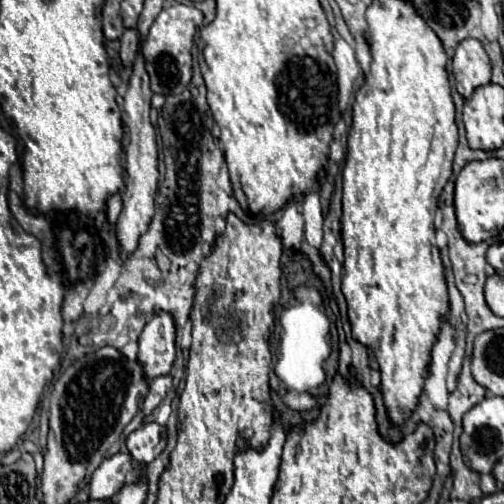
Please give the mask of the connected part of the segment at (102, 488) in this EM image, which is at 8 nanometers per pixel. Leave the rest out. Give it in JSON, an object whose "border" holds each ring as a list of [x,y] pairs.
{"border":[[[117,452],[105,458],[91,476],[89,498],[93,500],[111,498],[125,484],[125,476],[131,470],[131,466],[133,466],[133,458],[129,452]]]}

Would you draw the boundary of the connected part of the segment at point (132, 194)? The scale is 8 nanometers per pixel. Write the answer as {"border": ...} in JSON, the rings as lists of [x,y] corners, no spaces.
{"border":[[[137,54],[137,60],[133,64],[133,76],[129,80],[129,90],[123,98],[125,108],[125,128],[129,132],[129,144],[125,148],[125,170],[127,170],[127,186],[123,192],[123,210],[117,220],[117,244],[121,250],[121,256],[133,254],[137,250],[137,238],[145,234],[149,228],[149,222],[155,214],[155,194],[157,194],[157,144],[155,144],[155,128],[149,122],[149,110],[151,110],[151,88],[149,88],[149,76],[143,68],[143,58]]]}

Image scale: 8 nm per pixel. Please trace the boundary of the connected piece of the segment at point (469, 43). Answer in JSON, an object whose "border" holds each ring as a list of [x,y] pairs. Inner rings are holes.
{"border":[[[463,40],[453,56],[453,76],[457,92],[469,100],[475,88],[491,82],[491,62],[479,40]]]}

